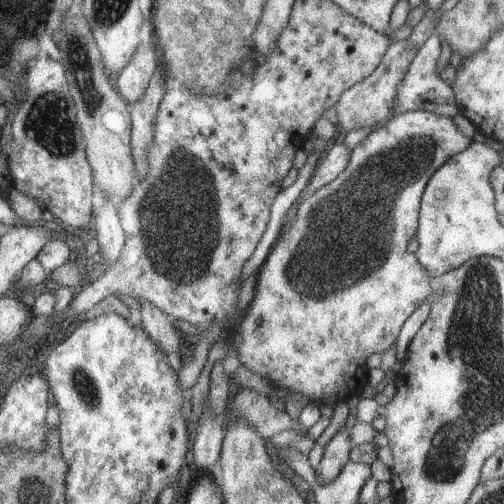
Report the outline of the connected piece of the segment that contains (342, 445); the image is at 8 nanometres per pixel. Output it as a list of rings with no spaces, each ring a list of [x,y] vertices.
[[[342,427],[326,446],[319,470],[315,471],[316,475],[321,476],[321,482],[318,484],[323,485],[334,480],[346,466],[349,452],[352,450],[349,434],[348,428]]]

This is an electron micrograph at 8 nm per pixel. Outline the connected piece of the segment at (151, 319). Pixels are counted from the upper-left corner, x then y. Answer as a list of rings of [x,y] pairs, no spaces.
[[[140,299],[141,327],[150,335],[150,338],[167,354],[169,361],[180,368],[183,364],[180,356],[180,337],[176,332],[171,319],[161,308],[154,306],[149,300]]]

